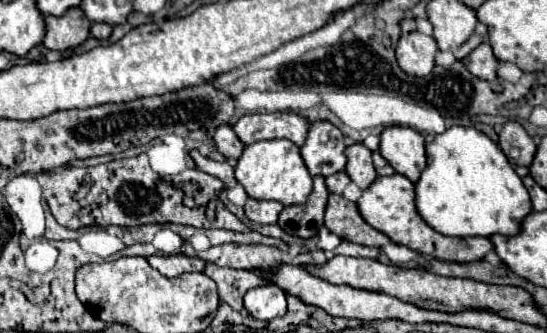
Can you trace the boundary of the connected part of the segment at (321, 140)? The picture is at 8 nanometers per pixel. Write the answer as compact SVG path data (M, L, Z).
M329 121L311 123L309 137L301 147L301 157L311 175L329 177L347 165L343 133Z

